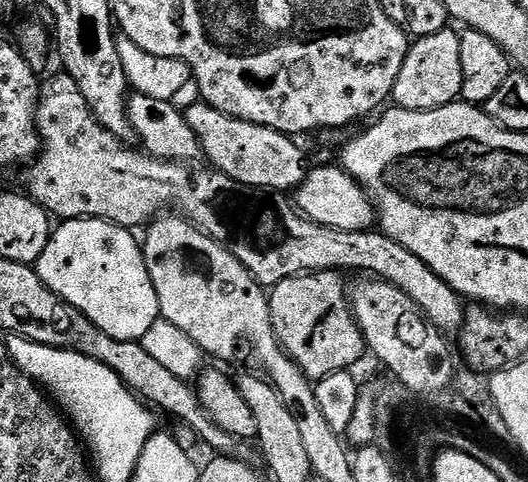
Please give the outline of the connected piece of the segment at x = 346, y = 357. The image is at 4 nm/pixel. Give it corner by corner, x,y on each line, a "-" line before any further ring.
331,269
318,273
300,273
291,279
283,279
283,283
272,286
271,292
268,294
275,335
285,352
289,354
290,359
310,379
320,379
344,369
352,370
353,364
367,353
365,336
361,333
361,328
357,326
357,321
353,317
351,297
347,292
347,285
345,289
345,281
341,277
344,276
340,272

